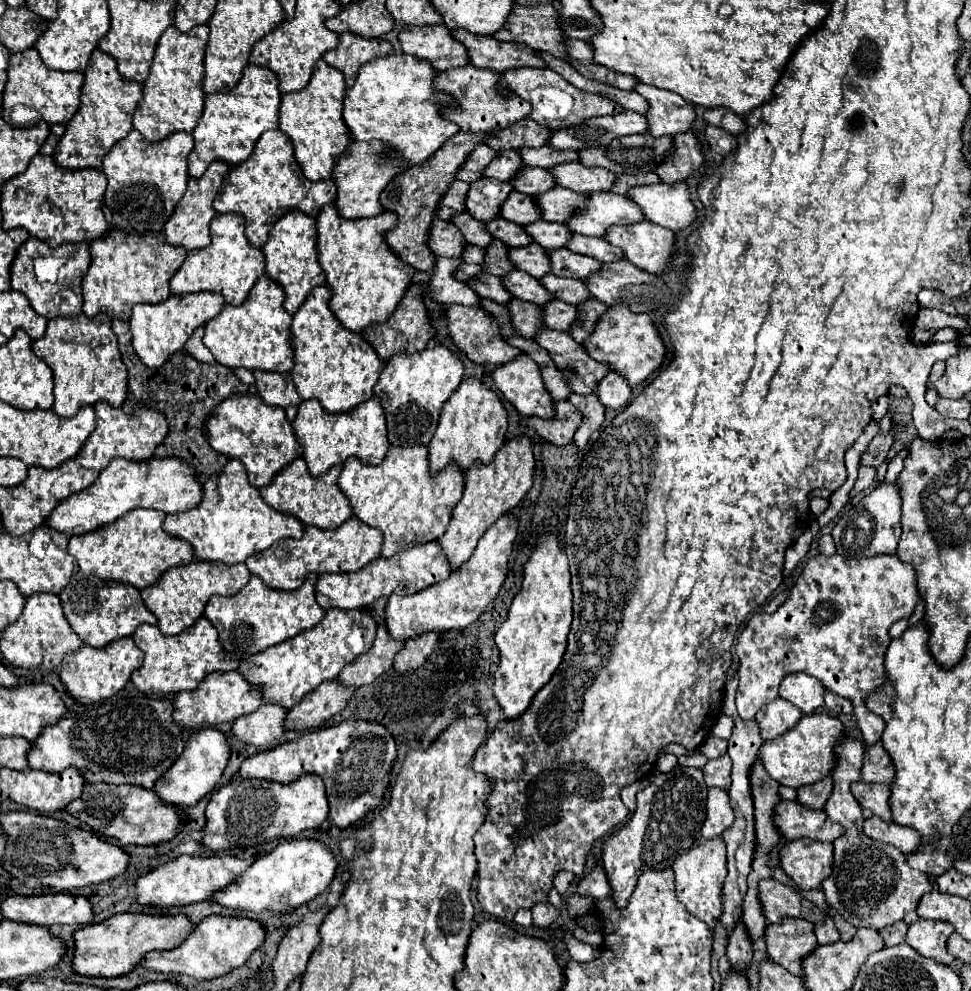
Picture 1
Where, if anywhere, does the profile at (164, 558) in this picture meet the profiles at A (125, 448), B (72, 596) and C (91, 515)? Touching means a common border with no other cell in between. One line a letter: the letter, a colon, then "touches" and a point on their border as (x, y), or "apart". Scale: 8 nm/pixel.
A: apart
B: touches (110, 580)
C: touches (119, 517)

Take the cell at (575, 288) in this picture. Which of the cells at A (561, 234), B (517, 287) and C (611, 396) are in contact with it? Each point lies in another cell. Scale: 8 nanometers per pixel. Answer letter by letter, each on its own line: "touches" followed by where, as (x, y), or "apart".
A: apart
B: touches (546, 288)
C: apart

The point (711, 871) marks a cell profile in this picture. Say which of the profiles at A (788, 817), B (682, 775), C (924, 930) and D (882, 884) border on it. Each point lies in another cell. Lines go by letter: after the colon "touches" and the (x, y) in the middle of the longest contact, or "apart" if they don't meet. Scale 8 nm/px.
A: apart
B: touches (683, 852)
C: apart
D: apart

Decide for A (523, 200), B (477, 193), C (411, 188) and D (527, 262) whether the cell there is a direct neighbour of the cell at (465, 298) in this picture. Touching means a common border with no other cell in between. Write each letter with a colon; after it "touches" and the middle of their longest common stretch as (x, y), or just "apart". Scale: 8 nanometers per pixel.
A: apart
B: apart
C: touches (434, 265)
D: apart

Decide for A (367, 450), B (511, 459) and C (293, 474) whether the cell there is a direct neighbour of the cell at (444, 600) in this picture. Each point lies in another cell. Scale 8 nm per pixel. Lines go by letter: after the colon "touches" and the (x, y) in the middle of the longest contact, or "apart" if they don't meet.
A: apart
B: touches (481, 537)
C: apart

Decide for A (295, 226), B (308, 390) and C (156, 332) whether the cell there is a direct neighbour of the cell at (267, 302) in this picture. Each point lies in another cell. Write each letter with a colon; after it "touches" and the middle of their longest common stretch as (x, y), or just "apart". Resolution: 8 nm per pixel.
A: touches (283, 291)
B: touches (293, 343)
C: touches (216, 315)

